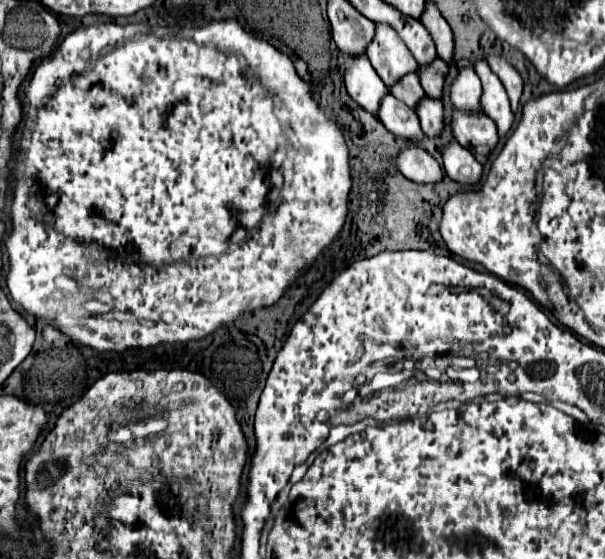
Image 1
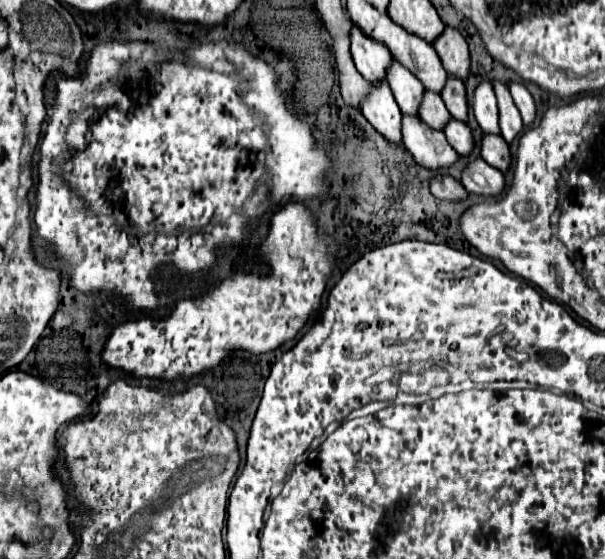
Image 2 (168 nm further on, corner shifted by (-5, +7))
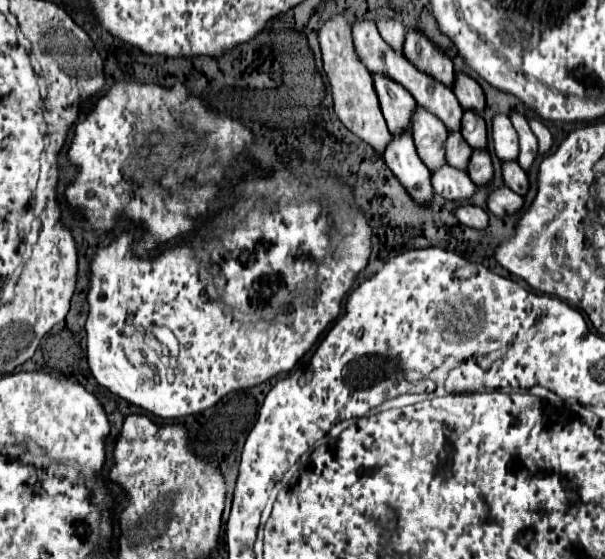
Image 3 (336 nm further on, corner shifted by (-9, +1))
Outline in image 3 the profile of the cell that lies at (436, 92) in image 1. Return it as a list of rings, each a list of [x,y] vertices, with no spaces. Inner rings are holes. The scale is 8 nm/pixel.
[[[466,110],[464,116],[462,116],[462,128],[460,128],[462,136],[466,138],[466,142],[472,146],[472,148],[480,148],[480,150],[486,150],[488,146],[488,134],[486,134],[486,122],[480,114],[472,112],[472,110]]]

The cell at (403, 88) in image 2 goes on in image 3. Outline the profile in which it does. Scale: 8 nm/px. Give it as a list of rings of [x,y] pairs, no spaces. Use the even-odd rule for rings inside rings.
[[[418,106],[412,118],[412,138],[422,162],[430,168],[430,172],[438,170],[438,166],[446,166],[446,128],[444,124],[434,118],[434,114],[426,112]]]

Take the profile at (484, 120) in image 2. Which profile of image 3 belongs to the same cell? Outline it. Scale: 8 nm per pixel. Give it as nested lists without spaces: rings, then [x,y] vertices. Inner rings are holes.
[[[494,116],[492,122],[492,136],[494,136],[494,150],[502,162],[518,160],[518,134],[508,116]]]

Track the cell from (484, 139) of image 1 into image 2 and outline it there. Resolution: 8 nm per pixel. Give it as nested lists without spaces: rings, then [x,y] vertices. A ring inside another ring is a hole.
[[[482,134],[480,154],[490,166],[502,172],[506,172],[510,166],[510,148],[500,134]]]

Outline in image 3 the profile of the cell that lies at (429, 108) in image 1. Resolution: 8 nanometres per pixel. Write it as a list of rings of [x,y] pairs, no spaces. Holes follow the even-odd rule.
[[[474,150],[468,166],[468,174],[476,186],[488,186],[494,178],[494,168],[490,154],[484,150]]]

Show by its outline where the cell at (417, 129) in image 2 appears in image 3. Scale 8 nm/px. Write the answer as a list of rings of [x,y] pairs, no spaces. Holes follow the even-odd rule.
[[[442,166],[432,174],[434,192],[450,202],[466,202],[476,194],[476,184],[462,170],[454,170],[452,166]]]

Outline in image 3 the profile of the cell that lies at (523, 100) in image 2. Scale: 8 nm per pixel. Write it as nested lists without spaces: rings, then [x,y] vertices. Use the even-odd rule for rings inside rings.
[[[528,120],[528,122],[530,122],[532,132],[534,132],[536,138],[538,138],[540,154],[546,154],[546,152],[552,148],[552,134],[550,134],[550,130],[548,130],[540,120]]]

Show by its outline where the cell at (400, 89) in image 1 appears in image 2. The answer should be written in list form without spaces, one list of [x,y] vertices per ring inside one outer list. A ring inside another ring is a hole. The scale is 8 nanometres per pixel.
[[[424,92],[422,104],[418,106],[418,114],[430,128],[436,128],[436,130],[442,130],[444,124],[452,118],[450,112],[446,112],[442,98],[434,92]]]

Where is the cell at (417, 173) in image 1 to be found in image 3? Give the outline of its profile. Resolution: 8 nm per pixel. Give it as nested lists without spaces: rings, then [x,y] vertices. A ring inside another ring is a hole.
[[[464,204],[456,210],[456,218],[466,224],[468,228],[474,228],[474,230],[484,230],[488,226],[488,214],[478,208],[478,206],[472,206],[472,204]]]

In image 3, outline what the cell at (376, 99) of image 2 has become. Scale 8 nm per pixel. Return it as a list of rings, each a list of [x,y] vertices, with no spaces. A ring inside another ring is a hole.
[[[410,132],[392,138],[390,146],[384,152],[384,160],[416,204],[420,206],[432,204],[434,188],[430,182],[430,170],[420,160]]]

